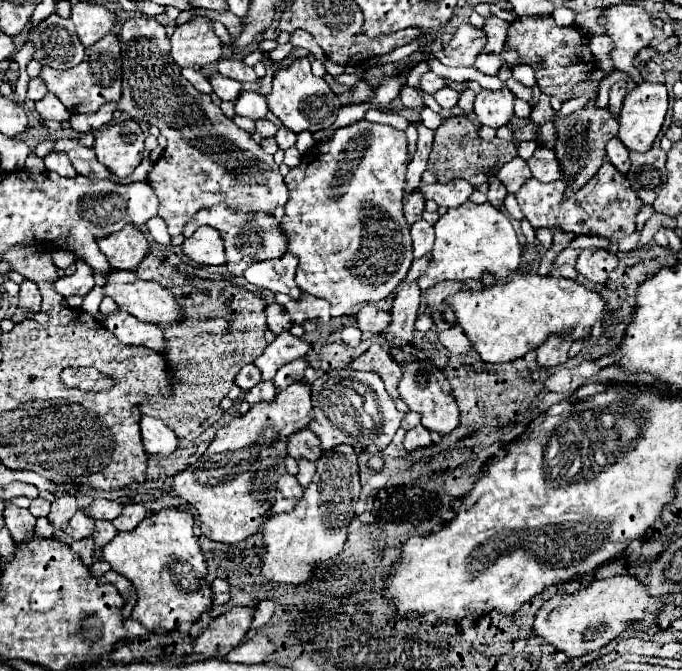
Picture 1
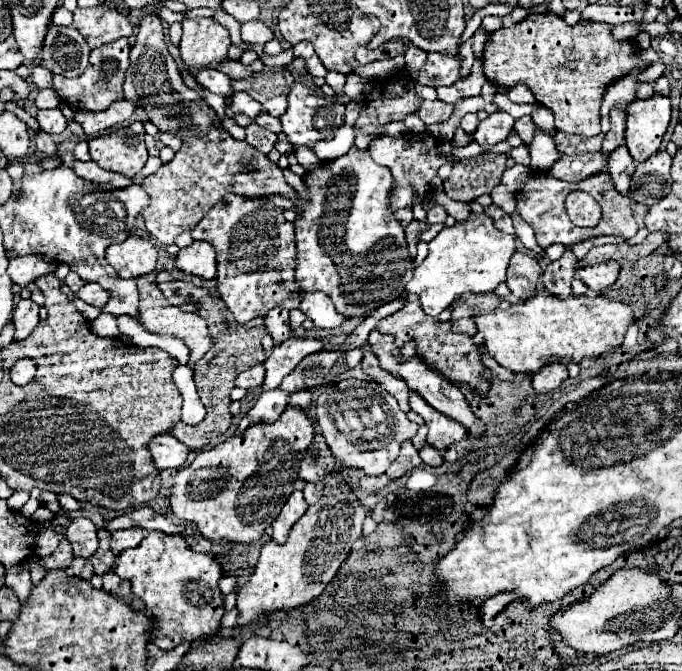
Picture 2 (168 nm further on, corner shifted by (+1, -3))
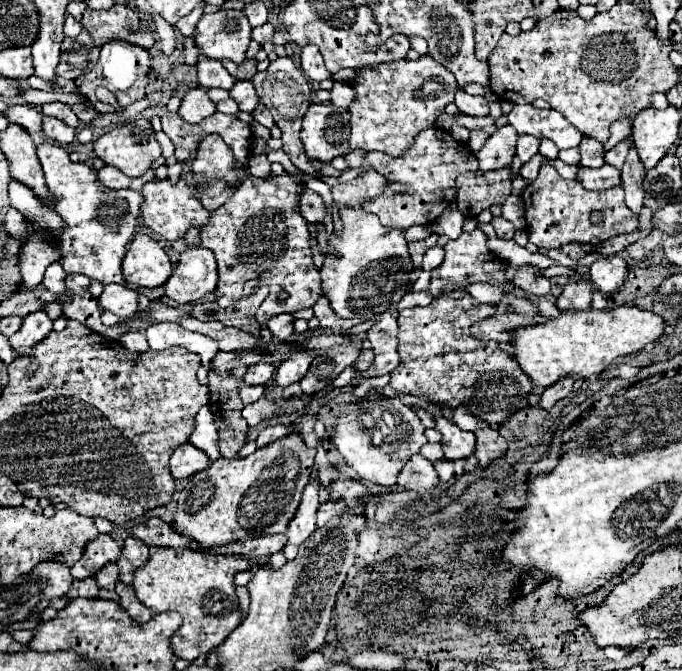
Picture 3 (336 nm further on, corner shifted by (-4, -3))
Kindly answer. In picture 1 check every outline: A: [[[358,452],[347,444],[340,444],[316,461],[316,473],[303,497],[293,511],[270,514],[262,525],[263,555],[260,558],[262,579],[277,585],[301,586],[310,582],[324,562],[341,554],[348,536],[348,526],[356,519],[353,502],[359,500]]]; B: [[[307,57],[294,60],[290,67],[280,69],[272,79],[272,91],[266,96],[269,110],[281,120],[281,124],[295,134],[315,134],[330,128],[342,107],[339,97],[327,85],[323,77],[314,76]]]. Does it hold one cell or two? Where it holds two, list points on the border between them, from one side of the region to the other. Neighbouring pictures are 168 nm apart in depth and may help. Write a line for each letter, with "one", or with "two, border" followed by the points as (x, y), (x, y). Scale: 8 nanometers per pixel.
A: one
B: one

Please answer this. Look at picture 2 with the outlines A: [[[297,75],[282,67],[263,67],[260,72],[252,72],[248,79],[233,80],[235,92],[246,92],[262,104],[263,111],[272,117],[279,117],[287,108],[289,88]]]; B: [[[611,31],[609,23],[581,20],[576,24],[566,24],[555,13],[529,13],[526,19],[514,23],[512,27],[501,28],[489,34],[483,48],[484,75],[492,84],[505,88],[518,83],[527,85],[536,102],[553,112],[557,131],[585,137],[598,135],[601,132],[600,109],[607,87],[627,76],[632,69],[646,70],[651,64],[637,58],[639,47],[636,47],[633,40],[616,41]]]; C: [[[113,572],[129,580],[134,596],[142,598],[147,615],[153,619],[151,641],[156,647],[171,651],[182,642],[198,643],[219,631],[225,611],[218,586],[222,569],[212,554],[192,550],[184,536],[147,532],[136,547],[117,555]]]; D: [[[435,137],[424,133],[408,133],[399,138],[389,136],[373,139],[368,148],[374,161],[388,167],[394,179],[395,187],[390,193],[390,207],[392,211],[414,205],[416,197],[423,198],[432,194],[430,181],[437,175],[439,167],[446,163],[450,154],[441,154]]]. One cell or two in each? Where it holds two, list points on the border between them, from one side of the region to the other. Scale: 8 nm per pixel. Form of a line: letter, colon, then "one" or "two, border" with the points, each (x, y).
A: one
B: one
C: one
D: one

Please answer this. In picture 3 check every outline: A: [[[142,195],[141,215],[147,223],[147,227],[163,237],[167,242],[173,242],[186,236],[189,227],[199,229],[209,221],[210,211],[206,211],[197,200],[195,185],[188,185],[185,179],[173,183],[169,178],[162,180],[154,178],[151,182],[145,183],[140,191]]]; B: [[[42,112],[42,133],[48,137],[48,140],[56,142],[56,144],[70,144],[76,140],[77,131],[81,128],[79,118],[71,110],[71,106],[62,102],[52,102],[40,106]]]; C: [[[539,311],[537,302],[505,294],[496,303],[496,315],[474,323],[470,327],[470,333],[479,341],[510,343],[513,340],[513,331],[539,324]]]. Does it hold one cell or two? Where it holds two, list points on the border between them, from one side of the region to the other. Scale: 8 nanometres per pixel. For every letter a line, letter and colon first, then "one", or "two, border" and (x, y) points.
A: one
B: two, border (42, 116), (50, 115), (59, 118), (77, 130)
C: one

